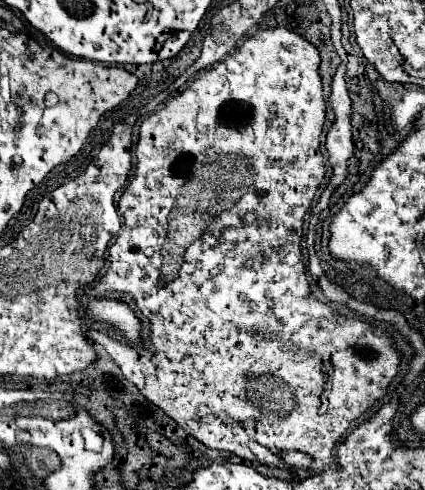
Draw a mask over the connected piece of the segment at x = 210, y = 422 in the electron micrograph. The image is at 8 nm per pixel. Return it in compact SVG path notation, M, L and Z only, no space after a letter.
M282 26L258 30L254 36L244 40L244 44L234 54L226 56L214 68L202 72L182 94L168 100L168 104L162 110L148 116L140 126L140 138L136 144L136 160L138 160L136 174L126 186L120 200L116 202L116 208L120 210L124 222L114 244L108 248L110 268L100 278L98 284L86 288L86 294L92 298L104 298L110 292L130 294L138 310L150 320L148 342L152 348L148 350L136 350L130 344L116 340L108 332L88 330L88 336L94 342L104 346L104 350L122 370L124 378L130 380L148 402L162 408L172 420L176 420L188 434L192 434L204 446L236 454L246 462L256 462L256 456L250 454L248 434L244 430L244 422L252 418L256 428L254 440L260 446L266 446L280 458L290 450L304 452L314 462L312 470L322 470L330 466L332 454L340 444L342 436L348 432L348 428L352 428L352 424L364 412L368 412L368 408L372 408L386 396L390 382L400 372L400 360L402 360L400 352L394 348L392 342L372 334L372 324L366 324L360 318L348 318L340 312L334 312L326 302L320 302L310 292L310 280L306 274L300 240L302 240L304 216L312 206L318 186L326 176L326 166L320 154L320 134L326 122L326 100L324 100L324 88L322 88L322 78L318 74L318 66L320 66L320 54L316 46L308 42L304 36Z

